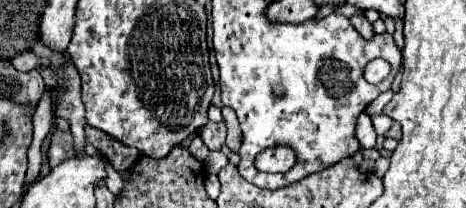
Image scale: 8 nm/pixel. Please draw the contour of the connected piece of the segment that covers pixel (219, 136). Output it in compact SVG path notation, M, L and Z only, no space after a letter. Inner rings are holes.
M209 122L201 132L201 140L209 150L221 150L225 144L225 122Z

